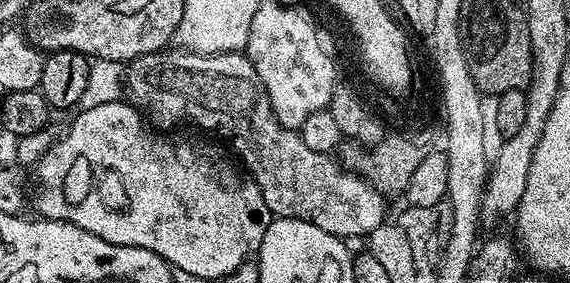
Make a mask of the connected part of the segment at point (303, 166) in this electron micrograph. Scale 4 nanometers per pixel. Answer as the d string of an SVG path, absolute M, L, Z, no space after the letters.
M169 47L158 53L136 57L126 69L126 97L153 126L161 130L171 130L171 125L189 117L194 124L213 129L218 136L225 137L232 144L231 152L238 158L247 176L258 183L258 191L262 191L266 207L276 217L293 217L314 223L314 227L322 227L322 231L330 231L330 235L341 239L367 238L379 225L385 224L384 194L364 178L344 168L335 156L310 151L310 147L302 143L297 130L287 129L278 123L270 107L270 99L258 79L258 71L254 71L250 59L243 52L189 53L187 49Z

